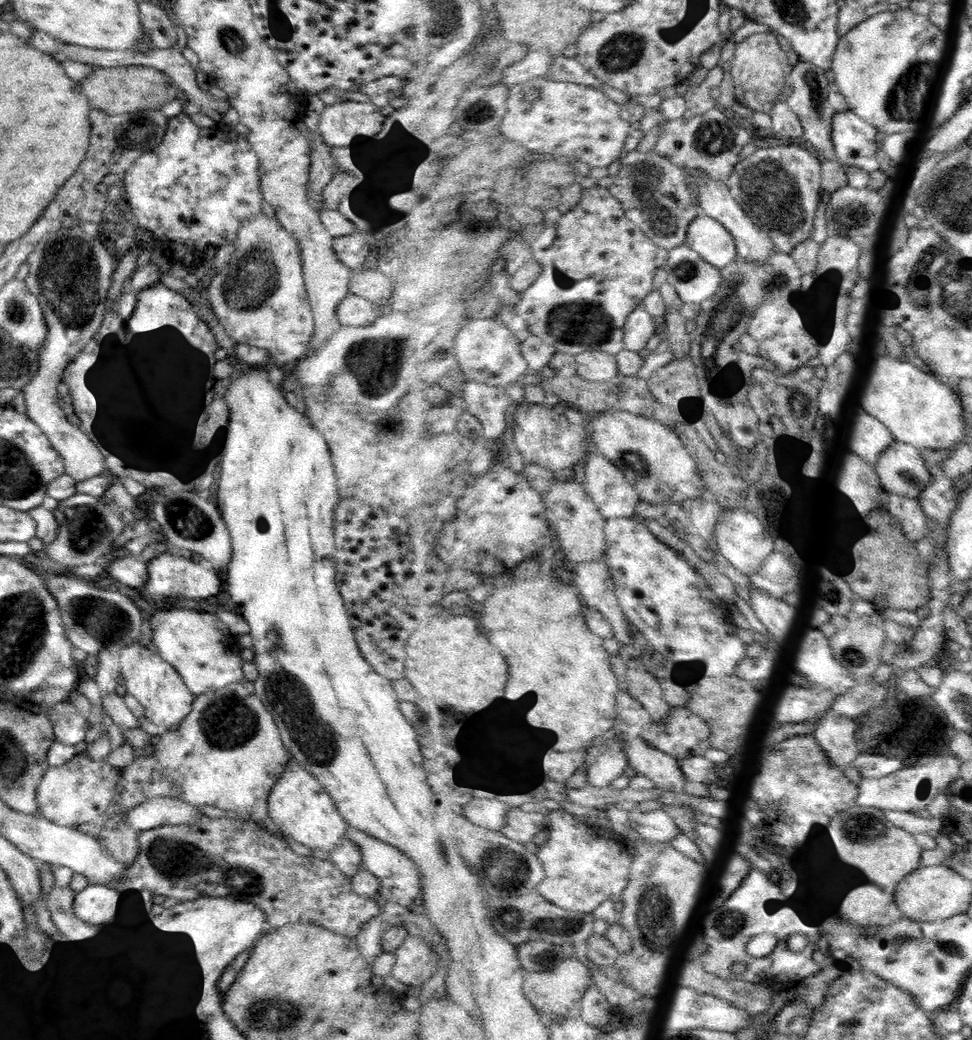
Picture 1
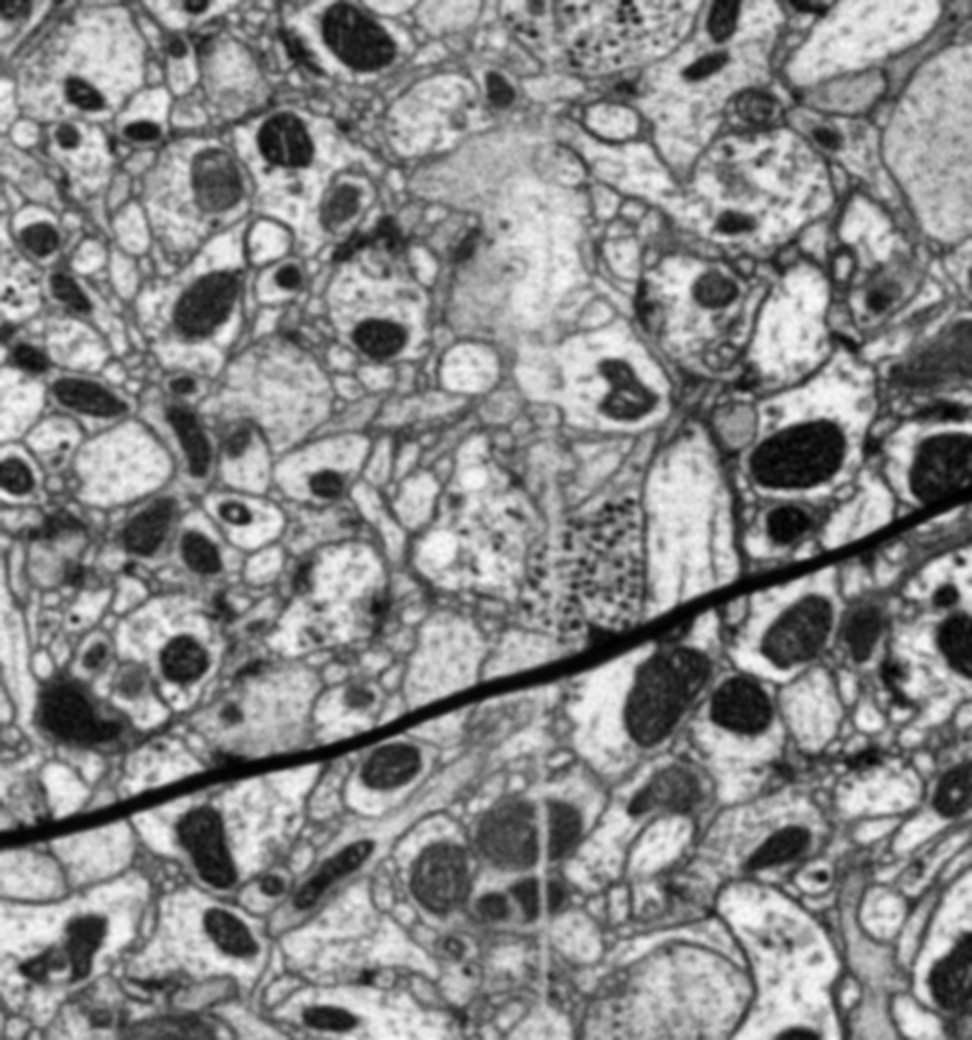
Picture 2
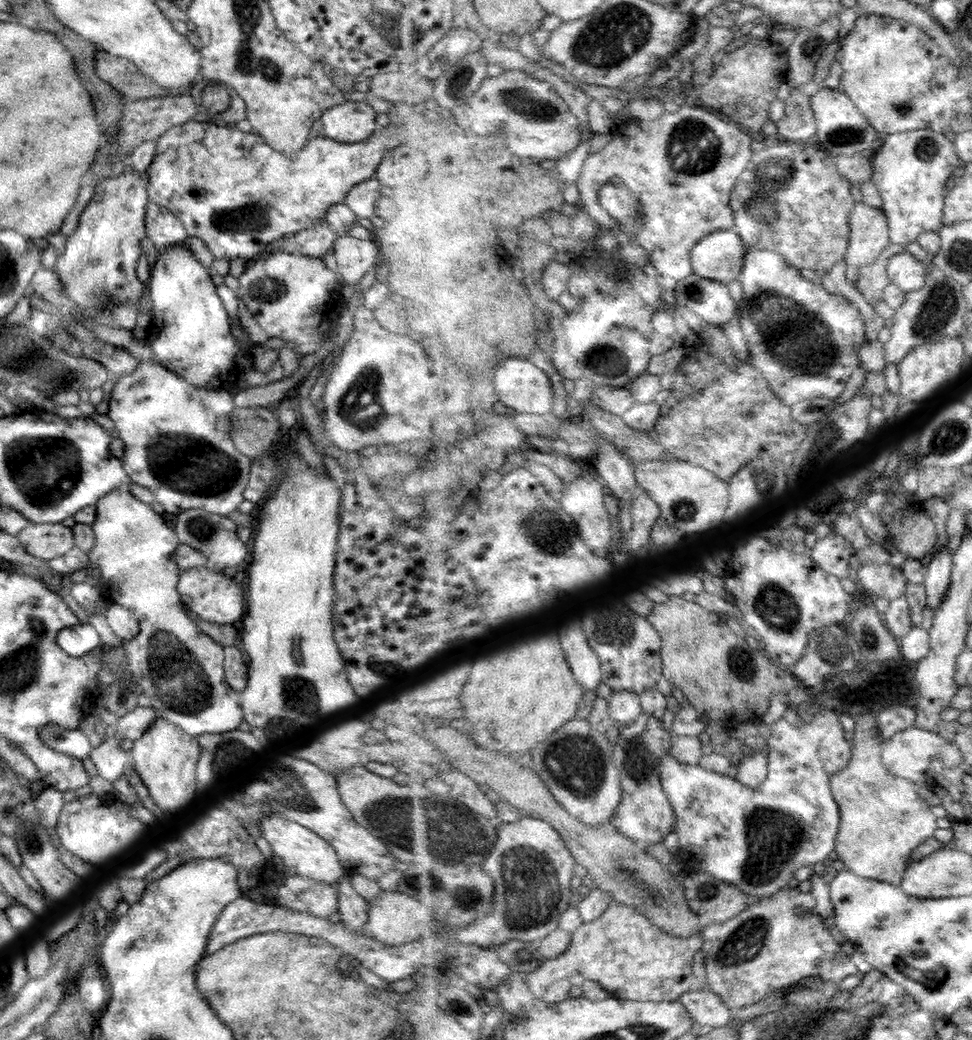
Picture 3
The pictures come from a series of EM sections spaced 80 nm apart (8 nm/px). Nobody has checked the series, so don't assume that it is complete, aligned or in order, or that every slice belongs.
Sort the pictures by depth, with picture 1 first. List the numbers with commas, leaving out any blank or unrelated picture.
1, 2, 3

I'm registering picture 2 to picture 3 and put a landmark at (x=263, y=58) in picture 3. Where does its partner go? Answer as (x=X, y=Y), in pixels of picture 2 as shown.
(x=700, y=63)

